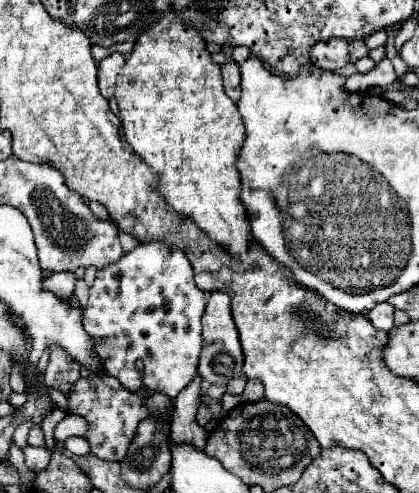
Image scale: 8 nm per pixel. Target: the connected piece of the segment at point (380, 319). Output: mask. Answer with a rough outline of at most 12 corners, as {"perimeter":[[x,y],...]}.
{"perimeter":[[384,301],[368,319],[380,331],[394,327],[394,307]]}

